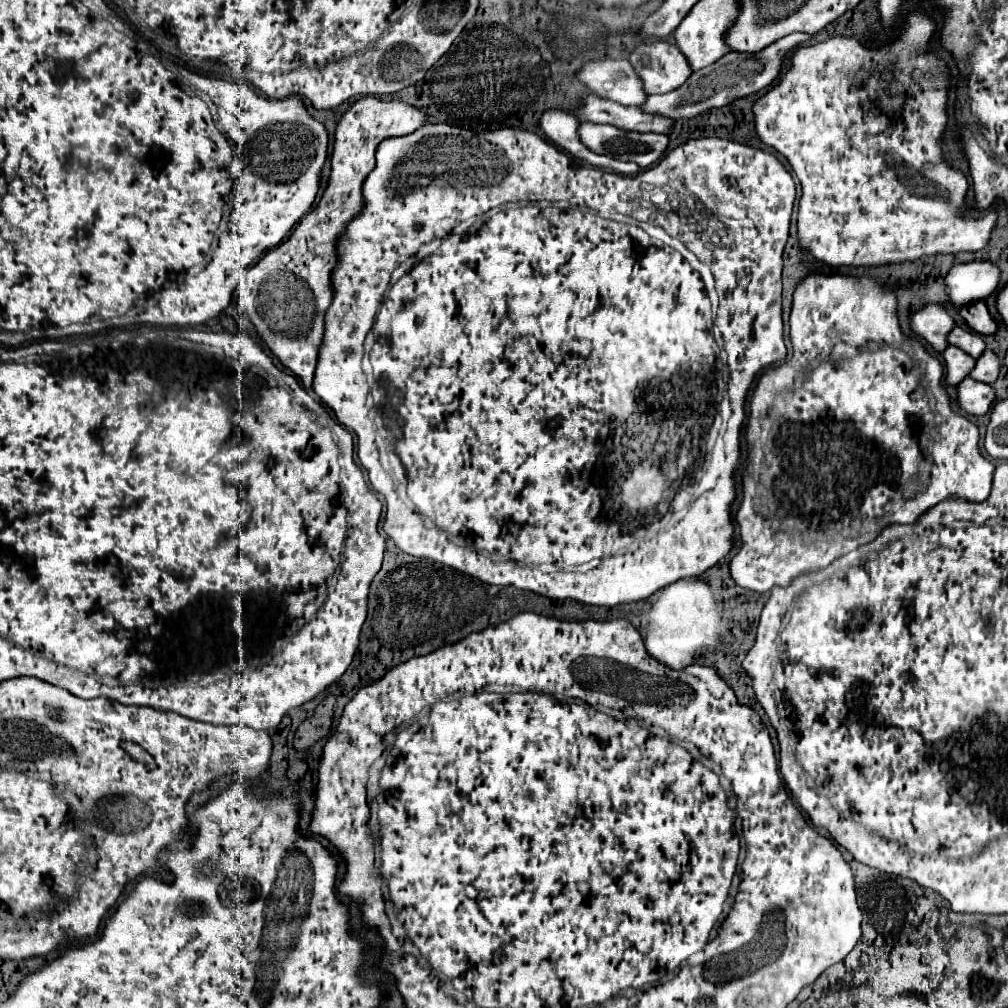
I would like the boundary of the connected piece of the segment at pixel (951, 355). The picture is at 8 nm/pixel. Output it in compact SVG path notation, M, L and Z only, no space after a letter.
M950 345L944 353L942 353L944 361L946 361L946 381L948 385L958 385L960 381L964 381L964 377L968 377L972 373L972 365L976 365L974 357L968 357L968 353L964 353L962 349Z

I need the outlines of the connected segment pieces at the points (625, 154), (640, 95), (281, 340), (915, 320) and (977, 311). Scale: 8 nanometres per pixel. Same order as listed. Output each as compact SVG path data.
M590 121L580 125L580 139L588 145L588 149L620 161L634 161L640 169L656 165L664 157L670 141L668 135L624 131L614 125Z
M588 61L578 73L578 79L598 97L620 105L644 105L644 99L648 97L644 83L630 61Z
M362 97L340 117L334 133L330 157L330 177L316 209L306 213L292 235L248 269L245 285L237 285L235 294L240 311L254 323L262 341L280 359L280 363L298 375L304 387L312 387L318 351L324 335L324 313L332 305L332 269L338 263L338 237L344 235L348 219L364 209L362 183L376 167L376 147L388 137L404 137L428 123L428 115L404 101L382 101Z
M942 303L926 305L912 317L912 331L922 335L938 353L948 347L948 333L956 327L956 321Z
M978 301L978 303L972 303L972 305L960 307L960 315L966 319L966 323L968 323L976 333L994 335L996 329L998 329L996 319L992 317L992 313L988 311L988 307L986 307L984 301Z

